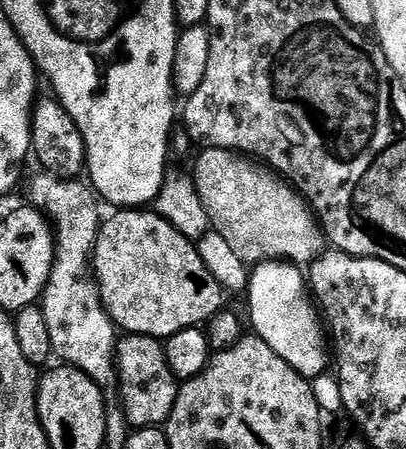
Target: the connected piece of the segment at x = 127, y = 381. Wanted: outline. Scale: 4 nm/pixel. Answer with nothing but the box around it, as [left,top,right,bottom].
[116,334,180,428]

